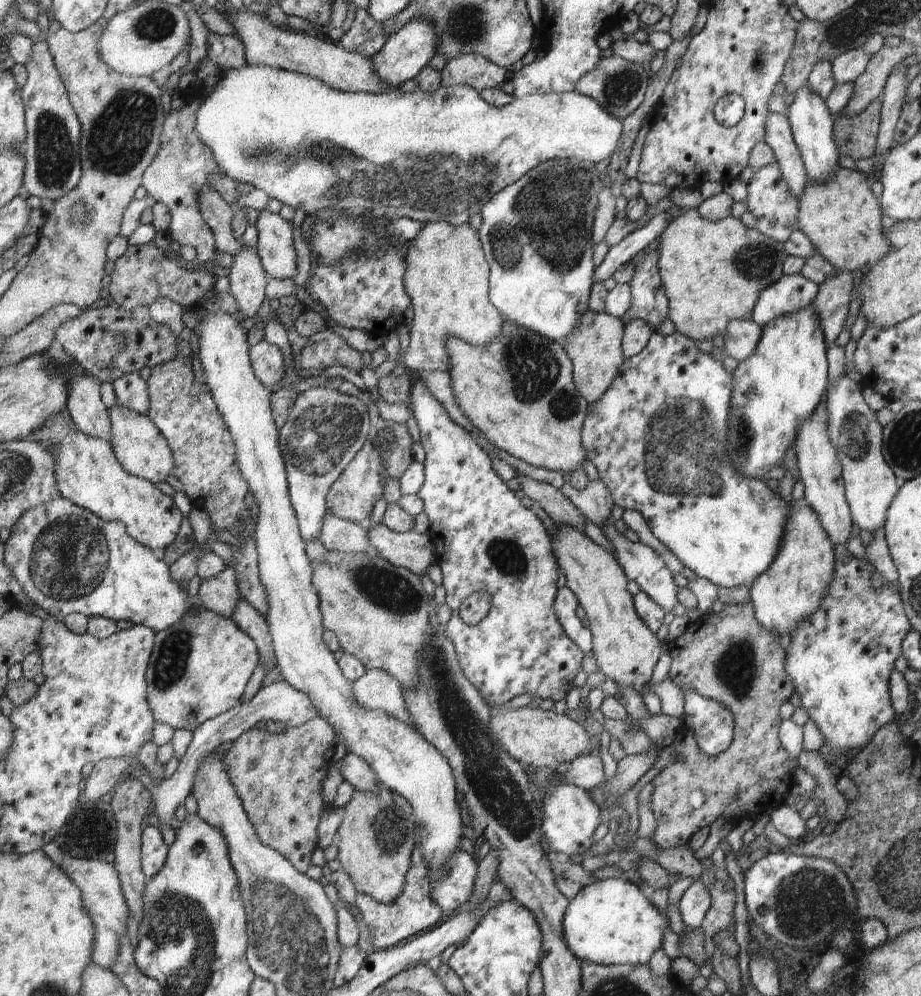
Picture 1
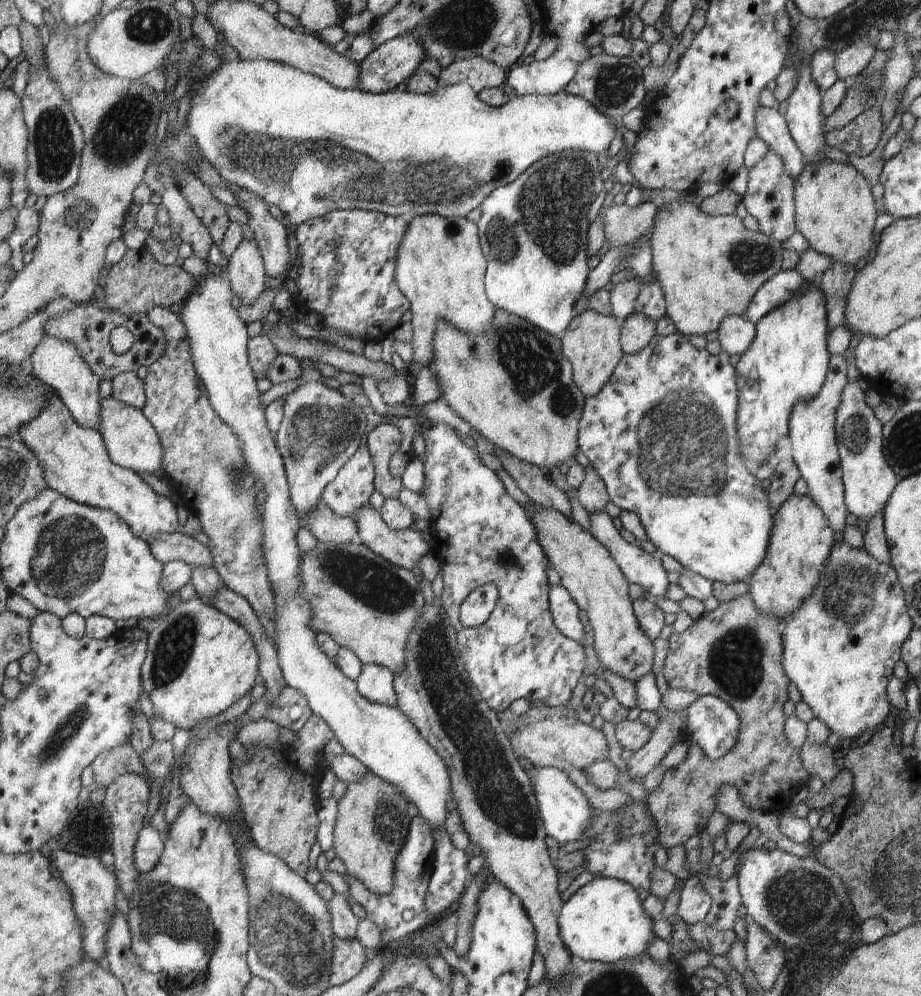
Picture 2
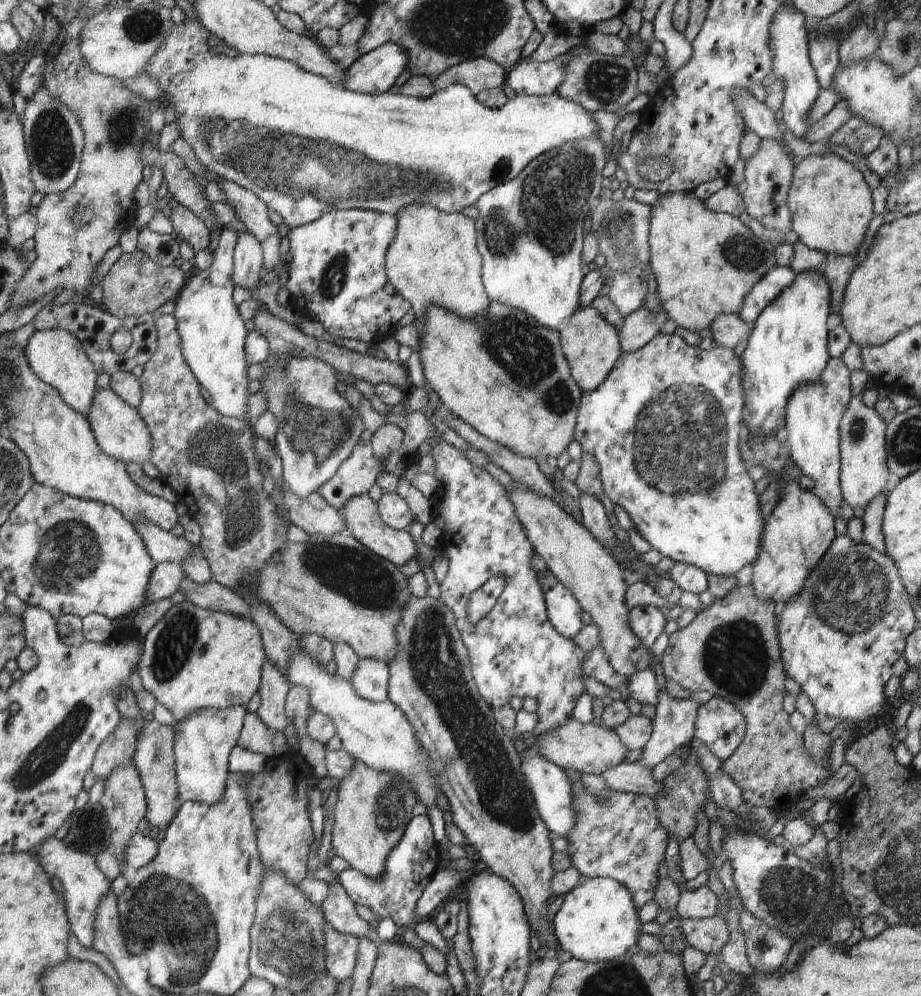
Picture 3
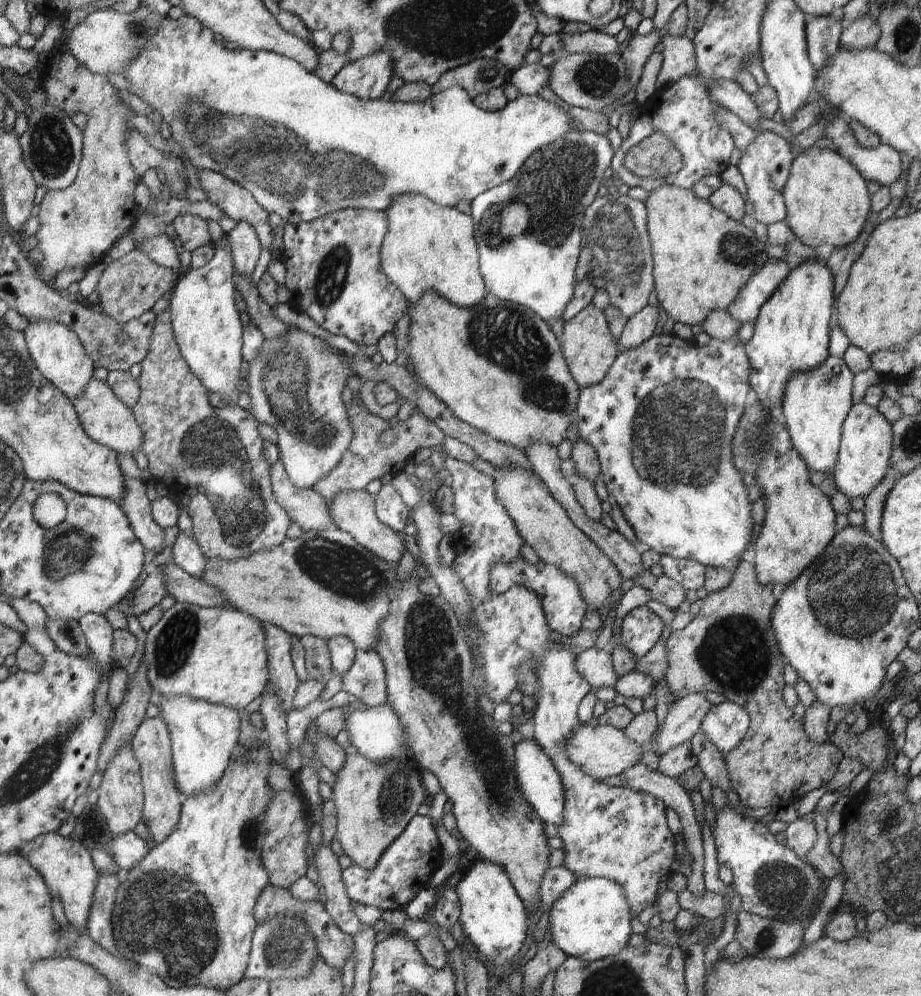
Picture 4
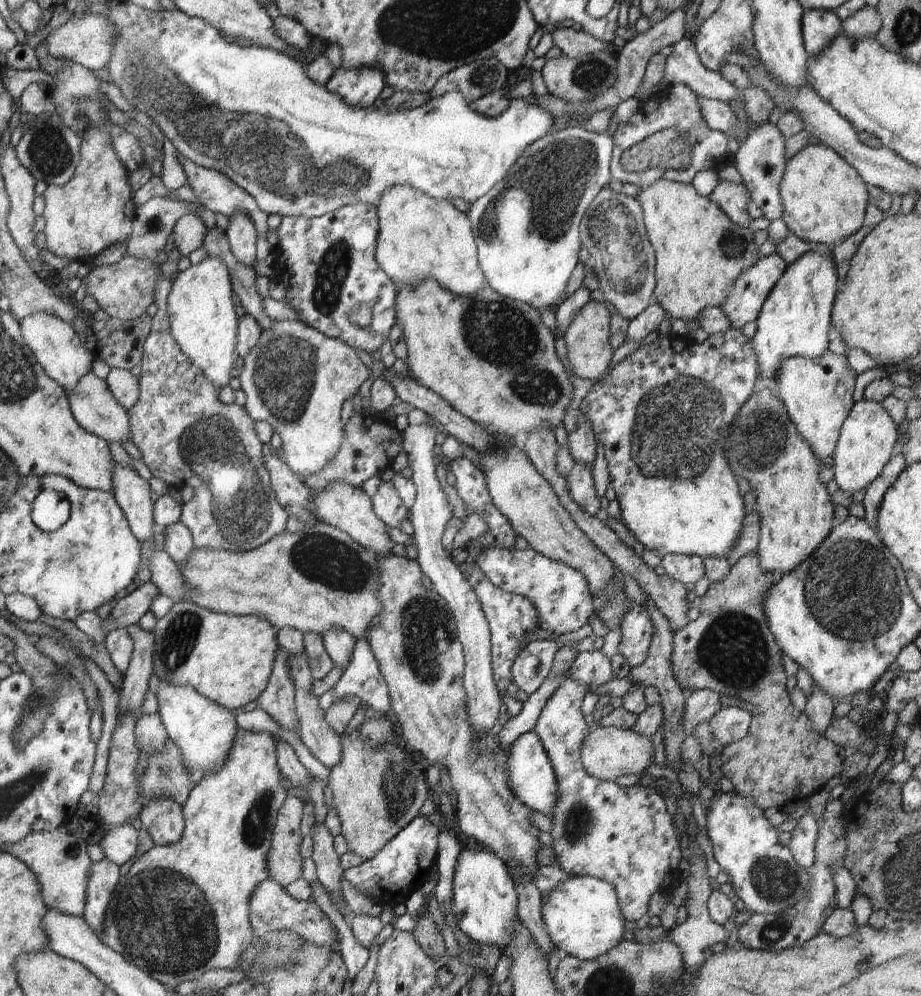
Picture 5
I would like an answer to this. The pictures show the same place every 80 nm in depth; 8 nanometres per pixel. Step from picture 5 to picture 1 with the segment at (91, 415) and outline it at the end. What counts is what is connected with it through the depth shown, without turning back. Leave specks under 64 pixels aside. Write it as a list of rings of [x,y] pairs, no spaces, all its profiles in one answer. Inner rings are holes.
[[[121,405],[108,408],[108,414],[112,422],[112,438],[109,444],[120,466],[129,474],[150,483],[168,482],[168,476],[174,470],[174,456],[158,428],[146,416]]]

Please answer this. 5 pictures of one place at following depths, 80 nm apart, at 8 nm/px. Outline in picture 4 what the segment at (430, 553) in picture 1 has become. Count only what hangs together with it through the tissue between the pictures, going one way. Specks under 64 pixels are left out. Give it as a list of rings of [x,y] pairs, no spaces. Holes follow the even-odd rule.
[[[365,490],[338,493],[327,502],[327,505],[334,526],[350,534],[360,546],[367,548],[382,560],[395,565],[399,562],[406,549],[403,544],[403,536],[398,536],[395,530],[378,520],[375,515],[375,497],[373,495]]]

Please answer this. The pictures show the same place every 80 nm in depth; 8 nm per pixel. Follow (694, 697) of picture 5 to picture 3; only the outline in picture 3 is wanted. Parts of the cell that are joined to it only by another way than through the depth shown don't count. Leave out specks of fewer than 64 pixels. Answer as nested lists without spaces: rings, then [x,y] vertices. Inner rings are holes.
[[[666,688],[660,692],[659,701],[656,704],[656,716],[653,718],[653,732],[648,744],[643,748],[642,758],[639,760],[651,770],[666,760],[670,754],[681,747],[688,747],[689,742],[694,739],[695,720],[702,704],[686,698],[674,698],[668,694]]]

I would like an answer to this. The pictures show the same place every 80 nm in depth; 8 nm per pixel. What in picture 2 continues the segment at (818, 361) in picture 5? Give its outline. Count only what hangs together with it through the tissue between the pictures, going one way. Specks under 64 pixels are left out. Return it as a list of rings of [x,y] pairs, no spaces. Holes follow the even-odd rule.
[[[832,355],[828,372],[820,392],[809,401],[797,402],[789,418],[788,436],[792,442],[792,459],[801,477],[807,482],[812,500],[826,515],[830,528],[835,532],[844,530],[846,515],[849,512],[845,503],[845,490],[842,482],[841,460],[835,439],[835,418],[843,388],[849,383],[846,379],[846,359],[843,355]]]

